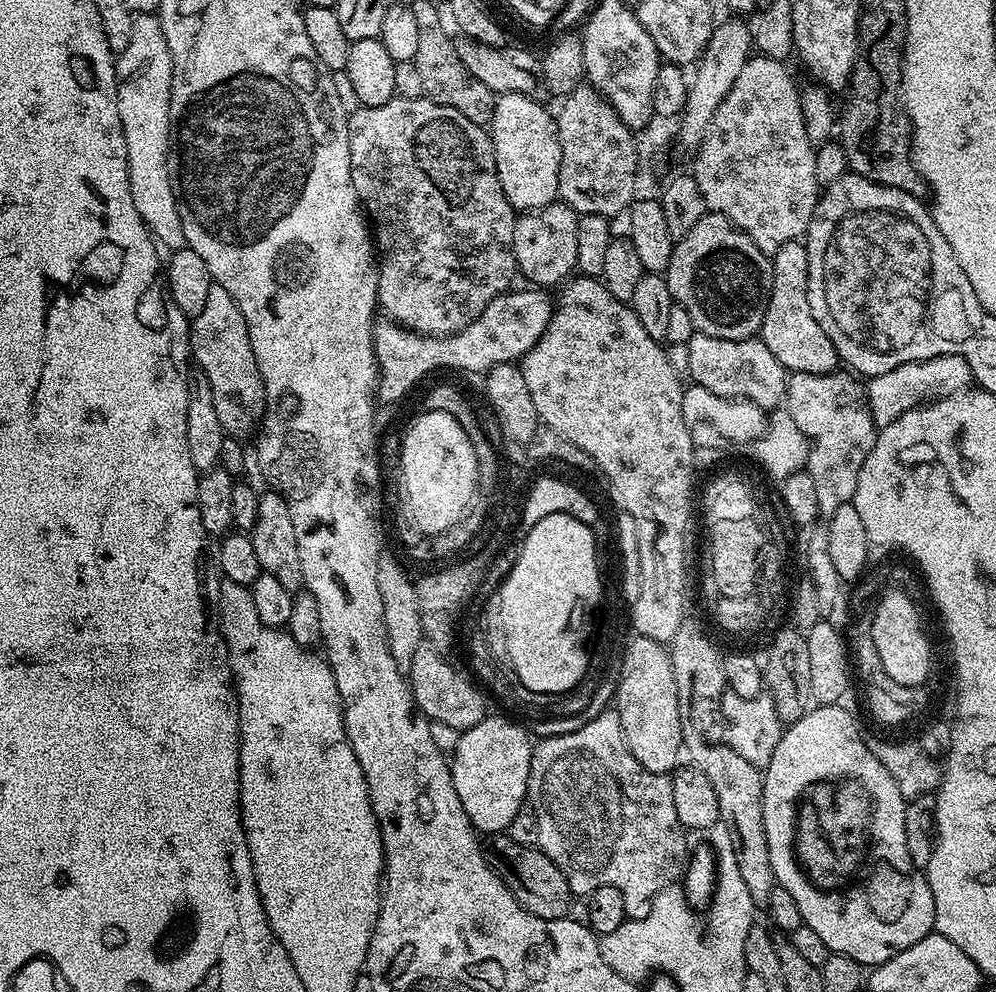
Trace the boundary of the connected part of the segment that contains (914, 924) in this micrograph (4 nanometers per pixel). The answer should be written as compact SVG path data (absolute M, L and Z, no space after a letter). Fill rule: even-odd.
M816 706L805 716L787 725L780 733L780 741L770 758L768 767L763 769L764 777L764 825L766 826L766 842L770 846L770 862L774 866L776 882L782 885L798 902L798 910L802 910L804 923L826 942L829 953L838 956L849 956L860 961L861 965L872 966L881 960L888 960L896 953L914 946L922 938L933 931L936 923L936 907L934 894L928 885L928 877L910 862L910 850L906 850L906 826L904 825L904 795L894 786L894 778L874 758L868 749L865 737L860 737L860 728L856 720L844 709L844 706Z

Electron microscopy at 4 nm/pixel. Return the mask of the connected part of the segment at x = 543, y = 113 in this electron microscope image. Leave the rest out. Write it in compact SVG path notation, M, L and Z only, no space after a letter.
M526 94L497 95L494 118L490 125L502 194L506 194L510 206L520 214L545 208L558 196L560 139L556 129L556 116L548 113L540 102L537 97Z

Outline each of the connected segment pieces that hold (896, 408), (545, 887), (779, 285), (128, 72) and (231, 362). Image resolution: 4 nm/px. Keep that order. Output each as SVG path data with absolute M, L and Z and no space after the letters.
M960 356L913 360L910 364L886 370L886 374L878 374L867 381L868 409L877 429L881 429L902 418L902 414L906 414L912 408L927 405L933 400L941 400L944 396L953 396L955 392L965 391L972 383L970 366Z
M503 832L485 835L482 840L484 861L496 871L500 881L508 887L510 894L527 912L543 920L562 920L574 903L570 886L566 882L566 874L558 870L558 866L538 846L514 842Z
M800 240L786 242L786 246L771 257L772 289L766 306L766 318L758 336L766 346L770 346L770 354L774 354L774 358L778 358L789 373L826 374L837 371L838 353L836 343L828 337L826 330L822 330L822 326L818 326L818 318L814 318L814 310L810 310L808 278L814 264L808 259L810 253Z
M140 14L133 19L130 46L119 53L115 66L118 118L122 118L126 138L128 181L130 198L134 198L134 210L138 210L157 245L164 247L165 244L168 250L185 247L182 218L178 218L178 206L170 186L168 169L172 59L170 46L166 46L166 34L162 34L159 15Z
M214 282L202 314L190 320L190 356L195 367L210 382L214 410L225 433L231 439L247 441L247 436L252 431L253 435L261 427L264 418L264 379L258 370L258 362L250 346L246 318L238 302L234 302L234 298L230 298L230 294L226 294L226 290Z

